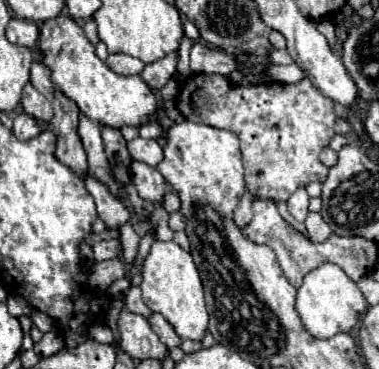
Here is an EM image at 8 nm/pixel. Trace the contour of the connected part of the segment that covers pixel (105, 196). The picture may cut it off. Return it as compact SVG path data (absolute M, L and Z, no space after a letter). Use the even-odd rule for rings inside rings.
M88 175L84 179L86 189L90 191L90 195L96 201L96 211L98 217L104 221L106 229L120 229L128 219L130 219L130 209L126 207L126 203L122 203L120 199L116 199L96 177Z

